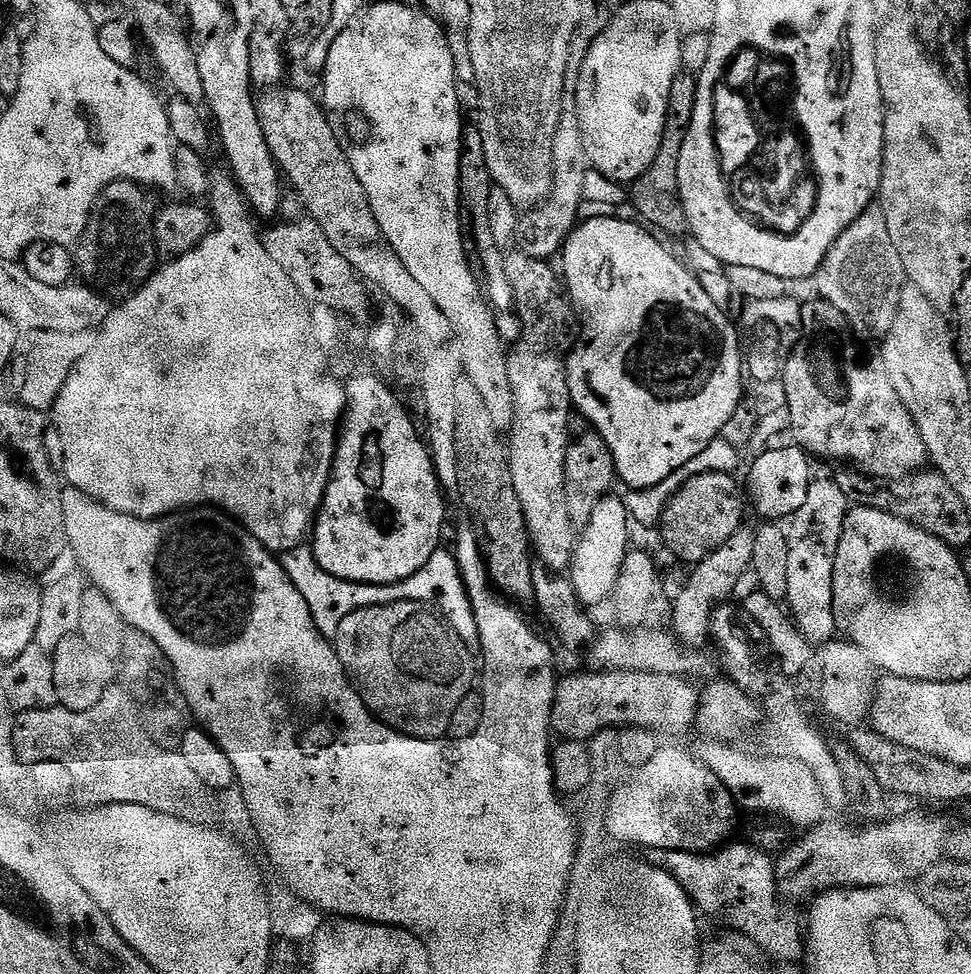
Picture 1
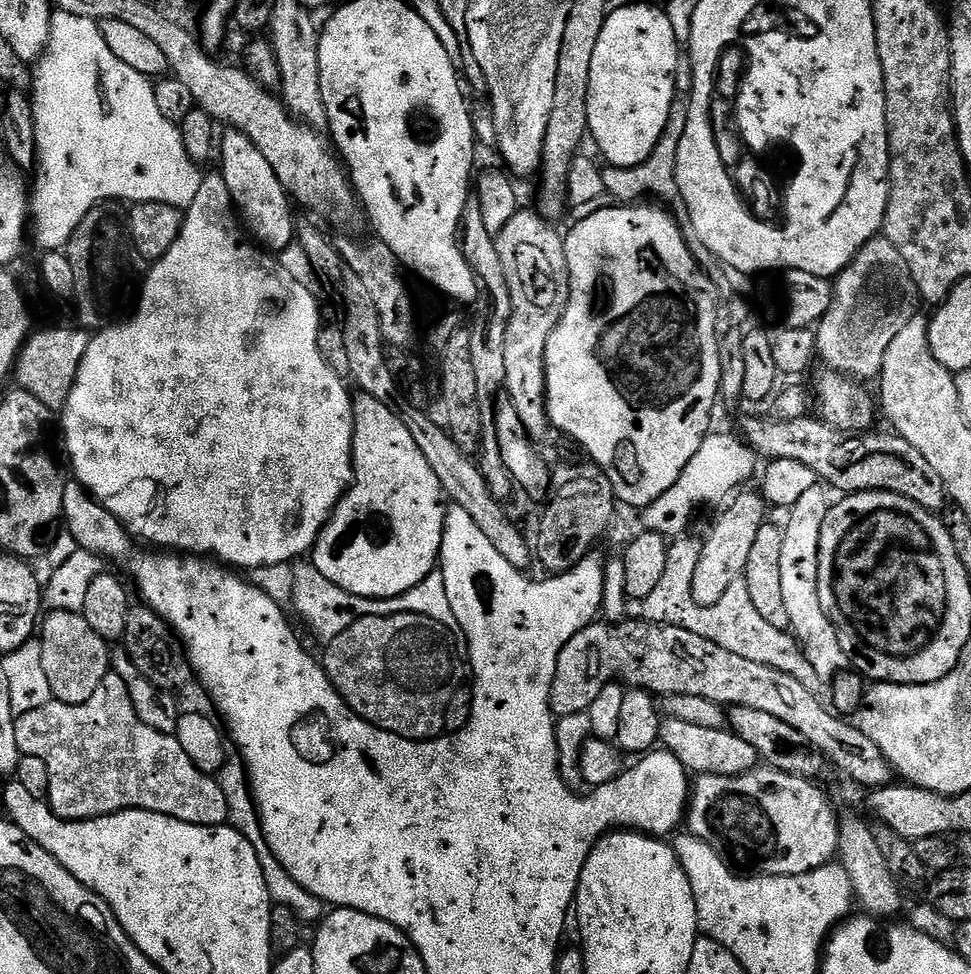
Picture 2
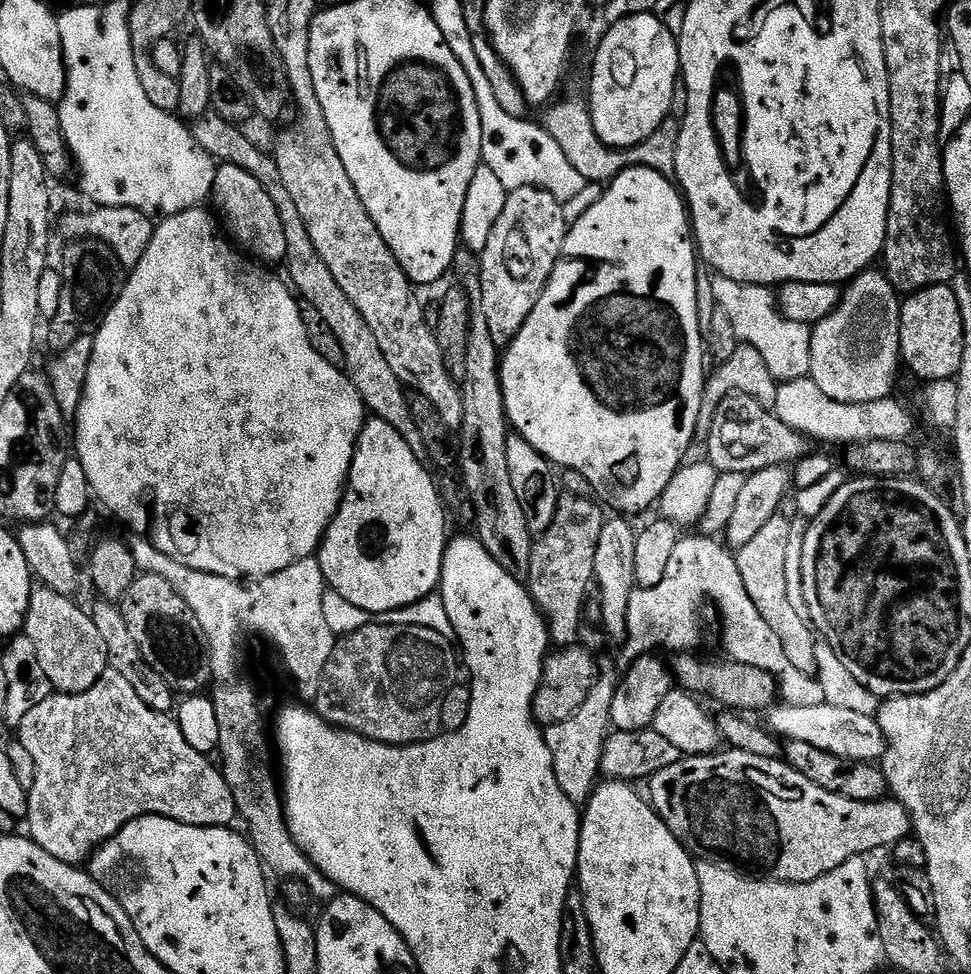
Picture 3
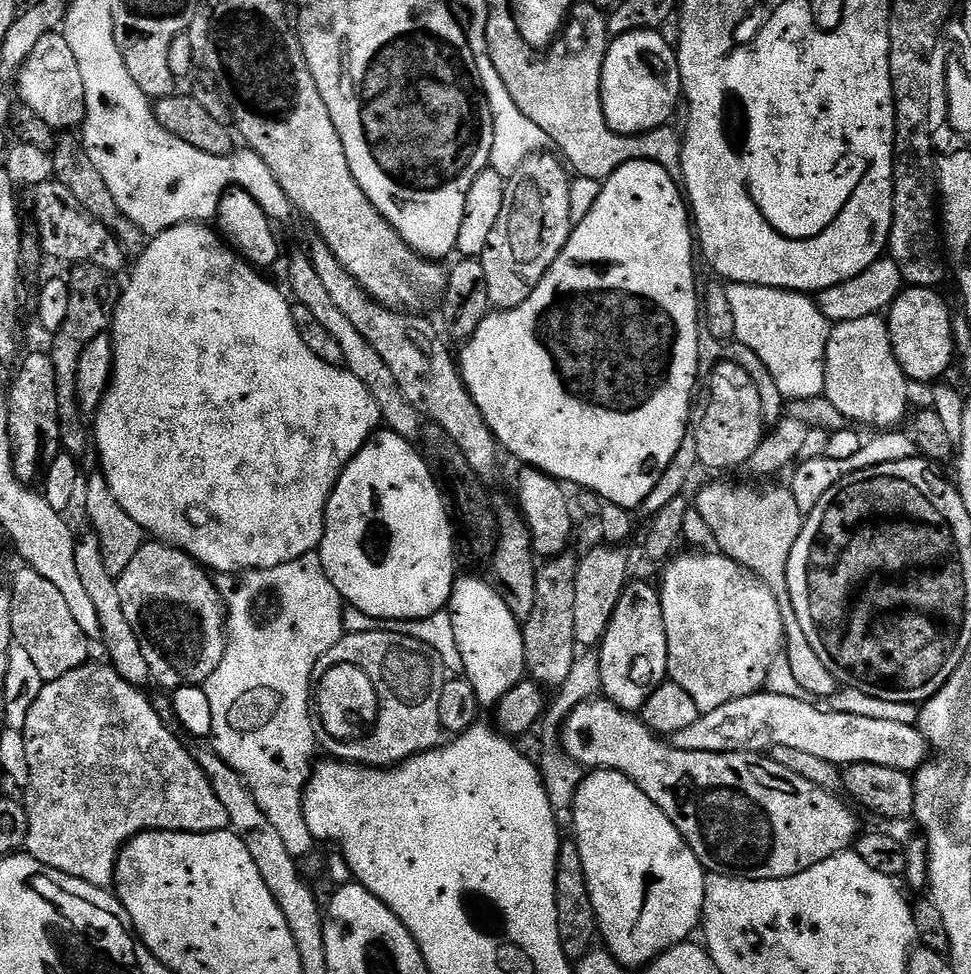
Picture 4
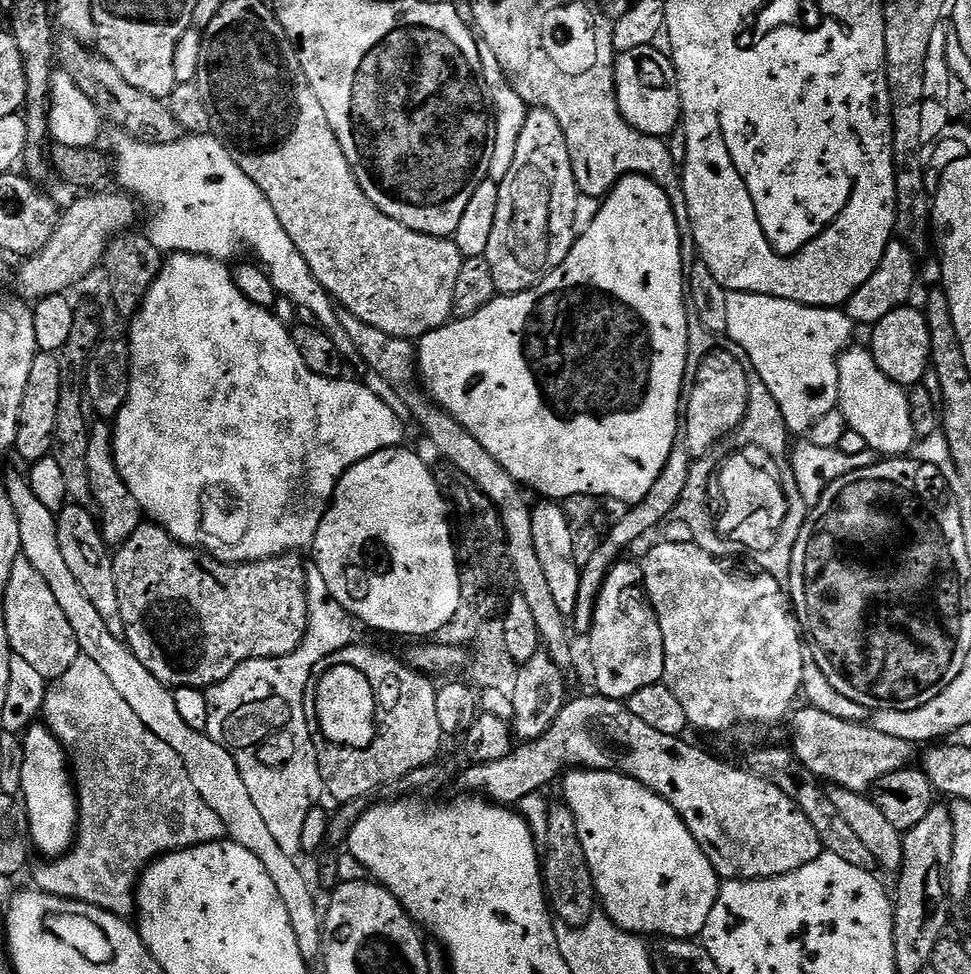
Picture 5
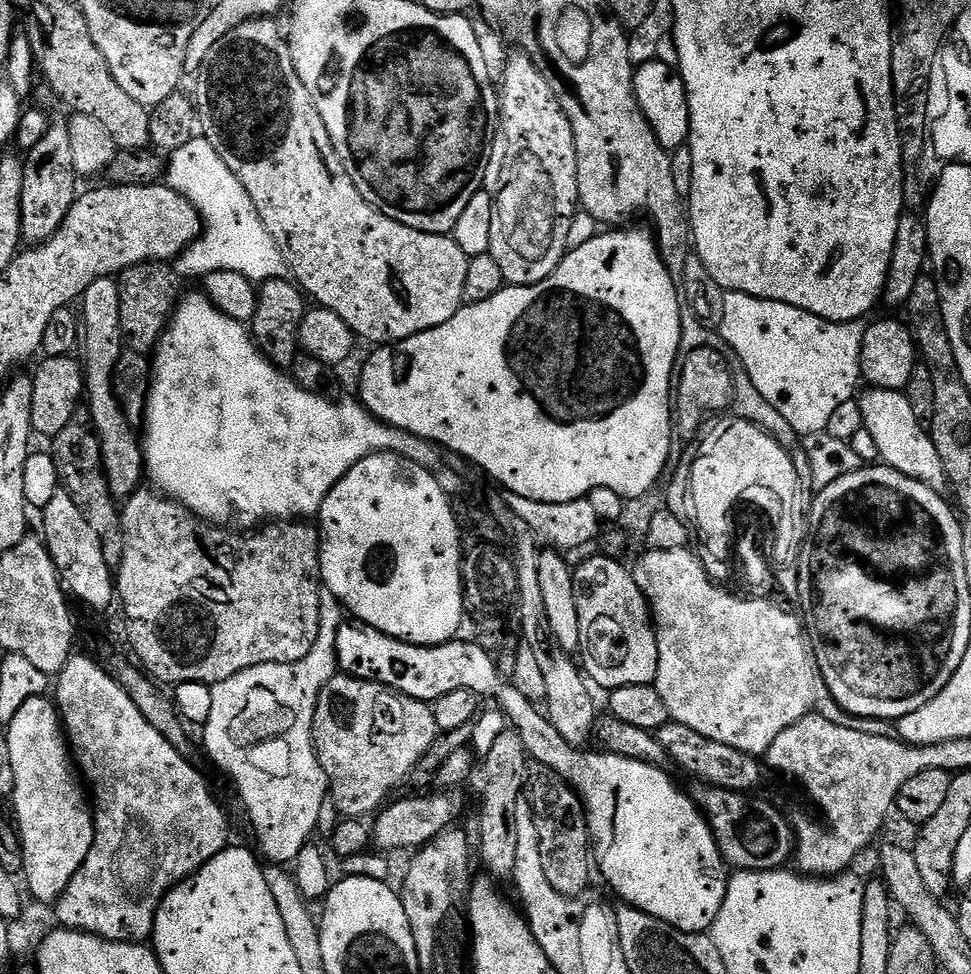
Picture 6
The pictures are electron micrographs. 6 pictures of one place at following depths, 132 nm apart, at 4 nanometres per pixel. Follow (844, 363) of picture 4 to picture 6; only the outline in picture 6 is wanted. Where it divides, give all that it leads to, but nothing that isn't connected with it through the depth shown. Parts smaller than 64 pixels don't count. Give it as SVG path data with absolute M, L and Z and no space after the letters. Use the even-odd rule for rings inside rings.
M869 387L864 391L861 391L858 396L864 429L874 438L880 460L895 472L906 474L930 486L935 492L943 493L949 487L949 483L948 475L945 474L942 466L942 458L938 458L938 450L934 446L931 435L920 436L922 422L914 418L914 409L910 406L908 397L903 391L895 392L885 388Z

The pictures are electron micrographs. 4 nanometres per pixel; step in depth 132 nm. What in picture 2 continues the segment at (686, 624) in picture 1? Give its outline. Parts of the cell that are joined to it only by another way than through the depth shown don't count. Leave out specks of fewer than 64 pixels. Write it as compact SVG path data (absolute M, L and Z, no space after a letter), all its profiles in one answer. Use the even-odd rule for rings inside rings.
M748 490L737 491L727 501L728 509L717 518L716 525L713 526L708 537L703 537L700 557L694 566L692 583L692 593L697 604L701 606L714 606L714 602L718 602L718 598L722 598L722 594L730 590L735 580L743 577L758 530L762 530L766 522L767 516L764 515L770 512L769 505L759 491L746 491Z

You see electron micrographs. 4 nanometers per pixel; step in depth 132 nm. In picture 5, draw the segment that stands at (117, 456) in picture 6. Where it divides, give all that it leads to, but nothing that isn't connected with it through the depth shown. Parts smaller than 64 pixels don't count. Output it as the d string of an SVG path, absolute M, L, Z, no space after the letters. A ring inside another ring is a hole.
M103 418L97 419L89 427L86 467L90 474L92 500L97 508L95 511L98 513L100 533L108 545L119 546L128 541L130 534L134 534L134 530L138 530L138 526L142 522L142 513L138 506L138 498L134 498L134 494L130 494L130 486L126 486L126 482L118 470L116 451L112 441L113 435L113 425Z

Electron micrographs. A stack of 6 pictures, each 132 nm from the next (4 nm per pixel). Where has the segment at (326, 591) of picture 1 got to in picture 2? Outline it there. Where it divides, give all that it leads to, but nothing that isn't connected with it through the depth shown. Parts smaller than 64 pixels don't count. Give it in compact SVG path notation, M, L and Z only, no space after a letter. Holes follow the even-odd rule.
M300 562L295 565L294 590L291 605L296 606L297 612L304 619L304 624L321 640L321 645L327 646L342 630L346 630L363 616L389 616L390 614L422 614L426 618L434 618L442 626L458 629L458 618L454 618L454 610L450 610L450 598L446 598L446 582L438 570L434 570L418 586L406 590L406 594L386 598L385 600L371 600L350 594L342 590L342 586L334 586L330 578L322 575L311 562Z

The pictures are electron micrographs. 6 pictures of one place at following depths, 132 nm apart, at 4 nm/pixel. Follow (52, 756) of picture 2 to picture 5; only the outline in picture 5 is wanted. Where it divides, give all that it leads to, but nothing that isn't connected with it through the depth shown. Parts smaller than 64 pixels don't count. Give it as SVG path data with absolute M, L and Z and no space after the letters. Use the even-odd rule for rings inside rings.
M83 654L74 658L70 670L49 683L42 720L68 753L80 821L76 823L76 838L72 847L64 855L40 862L44 864L37 866L34 884L41 892L67 900L81 900L115 916L128 918L136 912L138 881L153 860L166 852L225 839L222 818L218 818L218 814L202 802L202 794L194 790L194 782L190 782L190 774L186 774L182 758L178 758L178 754L174 754L174 750L170 750L158 734L150 734L150 730L142 726L142 718L130 710L122 694L114 690L110 678L106 678L94 658Z

